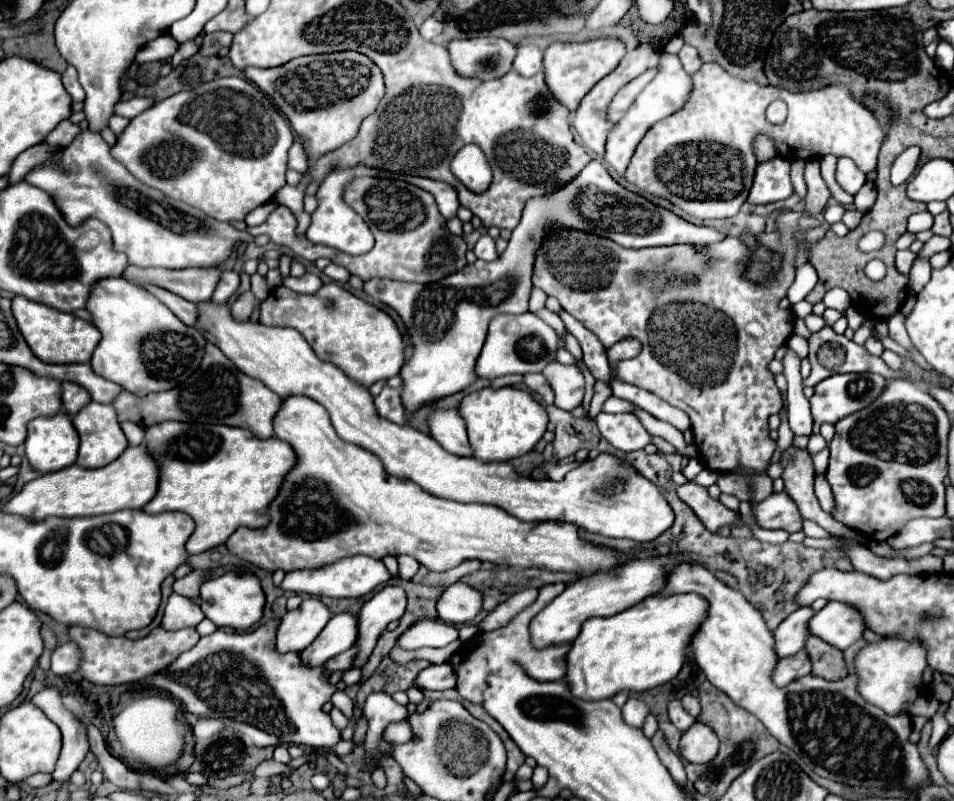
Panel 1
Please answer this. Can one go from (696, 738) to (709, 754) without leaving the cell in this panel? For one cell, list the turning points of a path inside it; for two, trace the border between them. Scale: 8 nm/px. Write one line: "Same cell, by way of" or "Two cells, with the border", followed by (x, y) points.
Same cell, by way of (701, 746)

